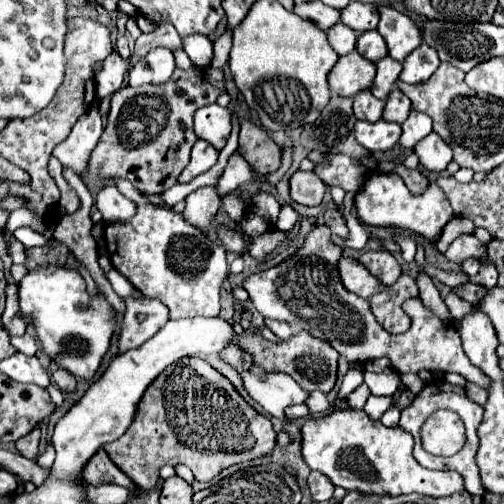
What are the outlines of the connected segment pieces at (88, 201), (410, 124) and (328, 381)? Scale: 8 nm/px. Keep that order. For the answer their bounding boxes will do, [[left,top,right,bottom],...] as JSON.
[[53,169,125,313],[399,111,433,149],[241,331,339,393]]

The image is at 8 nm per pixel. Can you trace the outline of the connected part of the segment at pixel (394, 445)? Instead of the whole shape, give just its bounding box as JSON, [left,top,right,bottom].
[301,411,463,497]

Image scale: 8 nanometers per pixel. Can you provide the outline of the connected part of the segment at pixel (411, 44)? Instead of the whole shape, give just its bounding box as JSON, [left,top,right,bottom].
[377,5,421,61]

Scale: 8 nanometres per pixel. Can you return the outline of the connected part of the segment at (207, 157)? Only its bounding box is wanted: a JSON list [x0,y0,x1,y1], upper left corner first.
[179,139,217,183]

